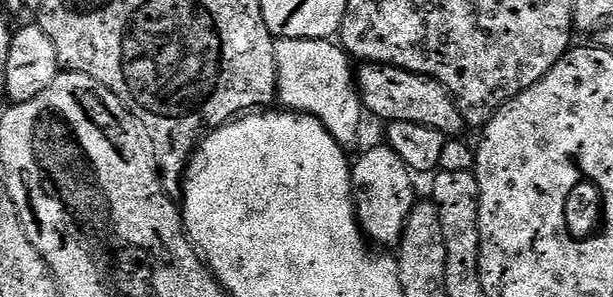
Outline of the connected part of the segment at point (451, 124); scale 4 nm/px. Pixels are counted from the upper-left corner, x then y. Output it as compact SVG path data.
M362 65L356 71L356 84L361 95L363 108L378 119L386 119L387 124L415 123L428 125L448 137L461 136L464 120L456 101L450 96L450 90L429 79L427 75L417 75L399 67L381 65Z

